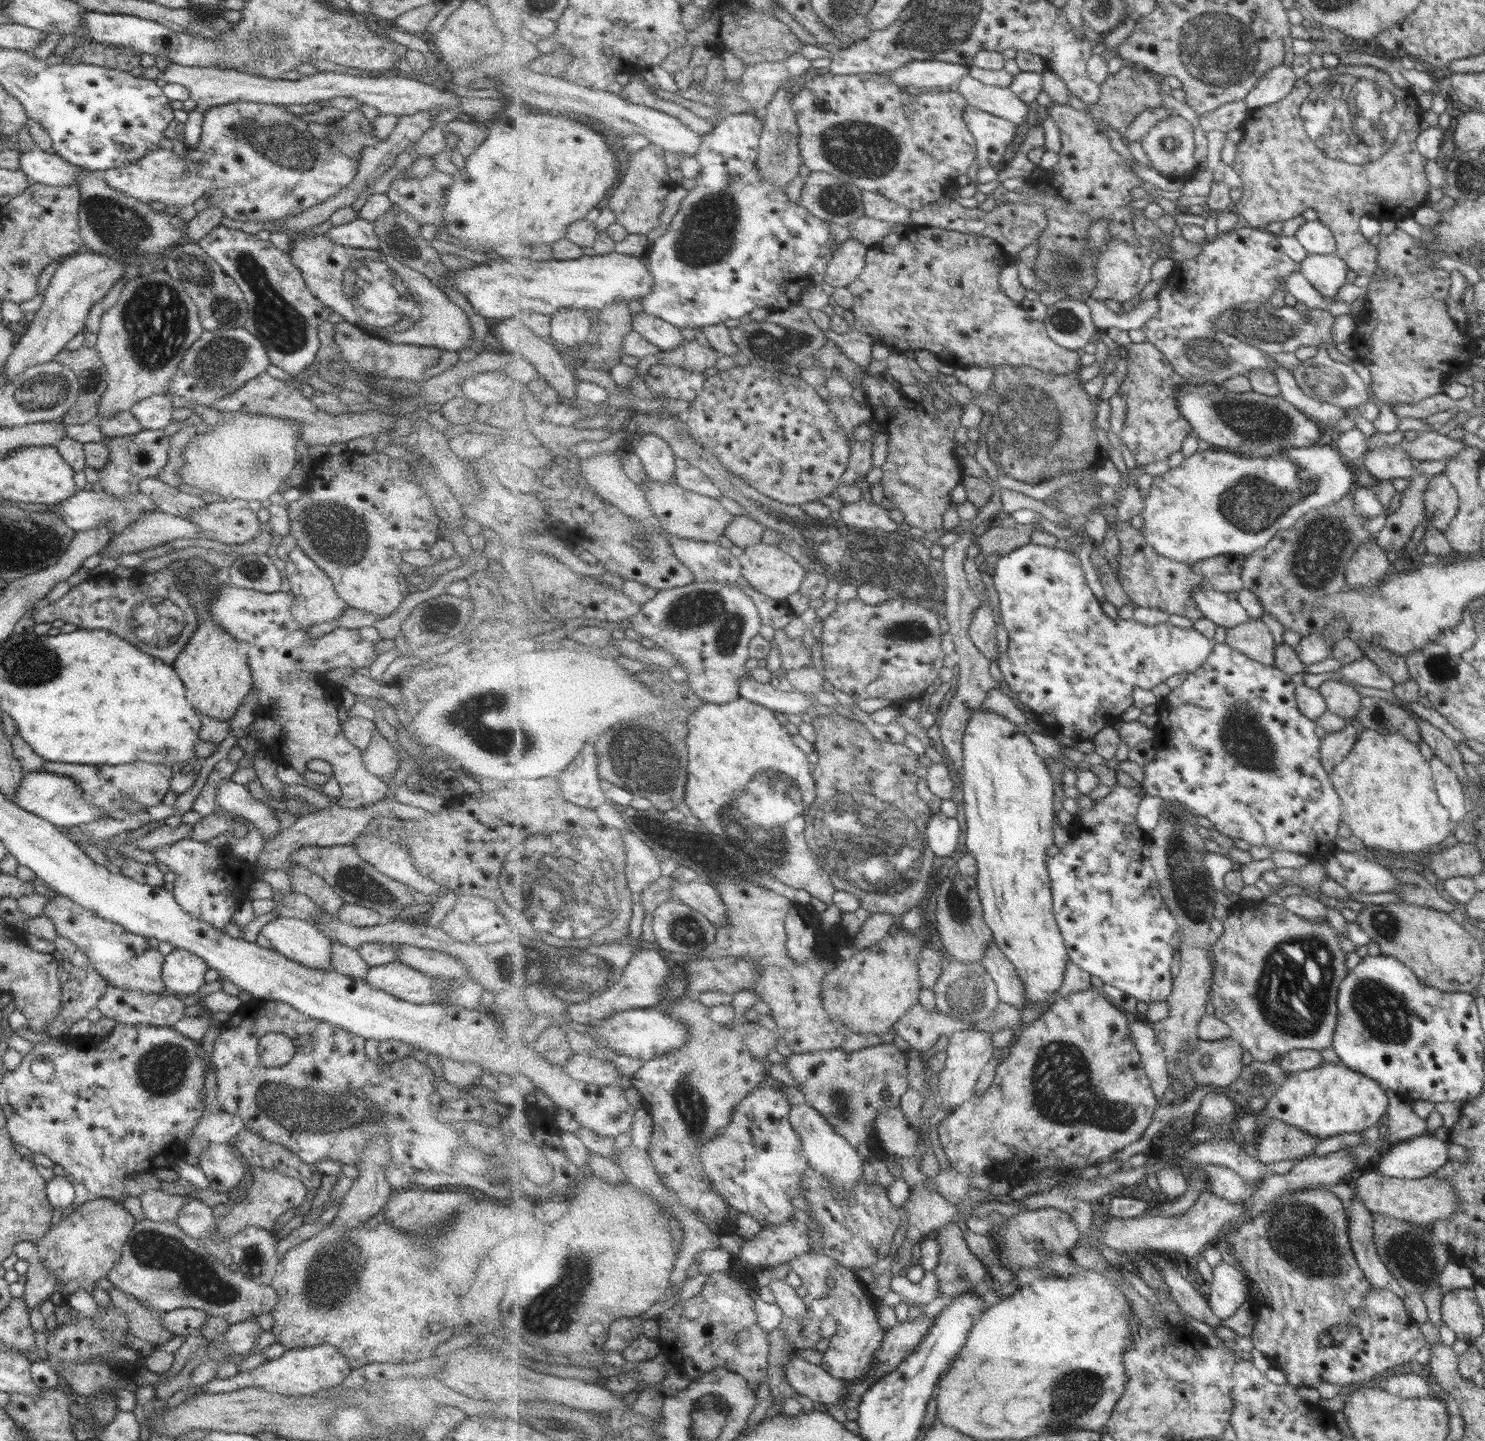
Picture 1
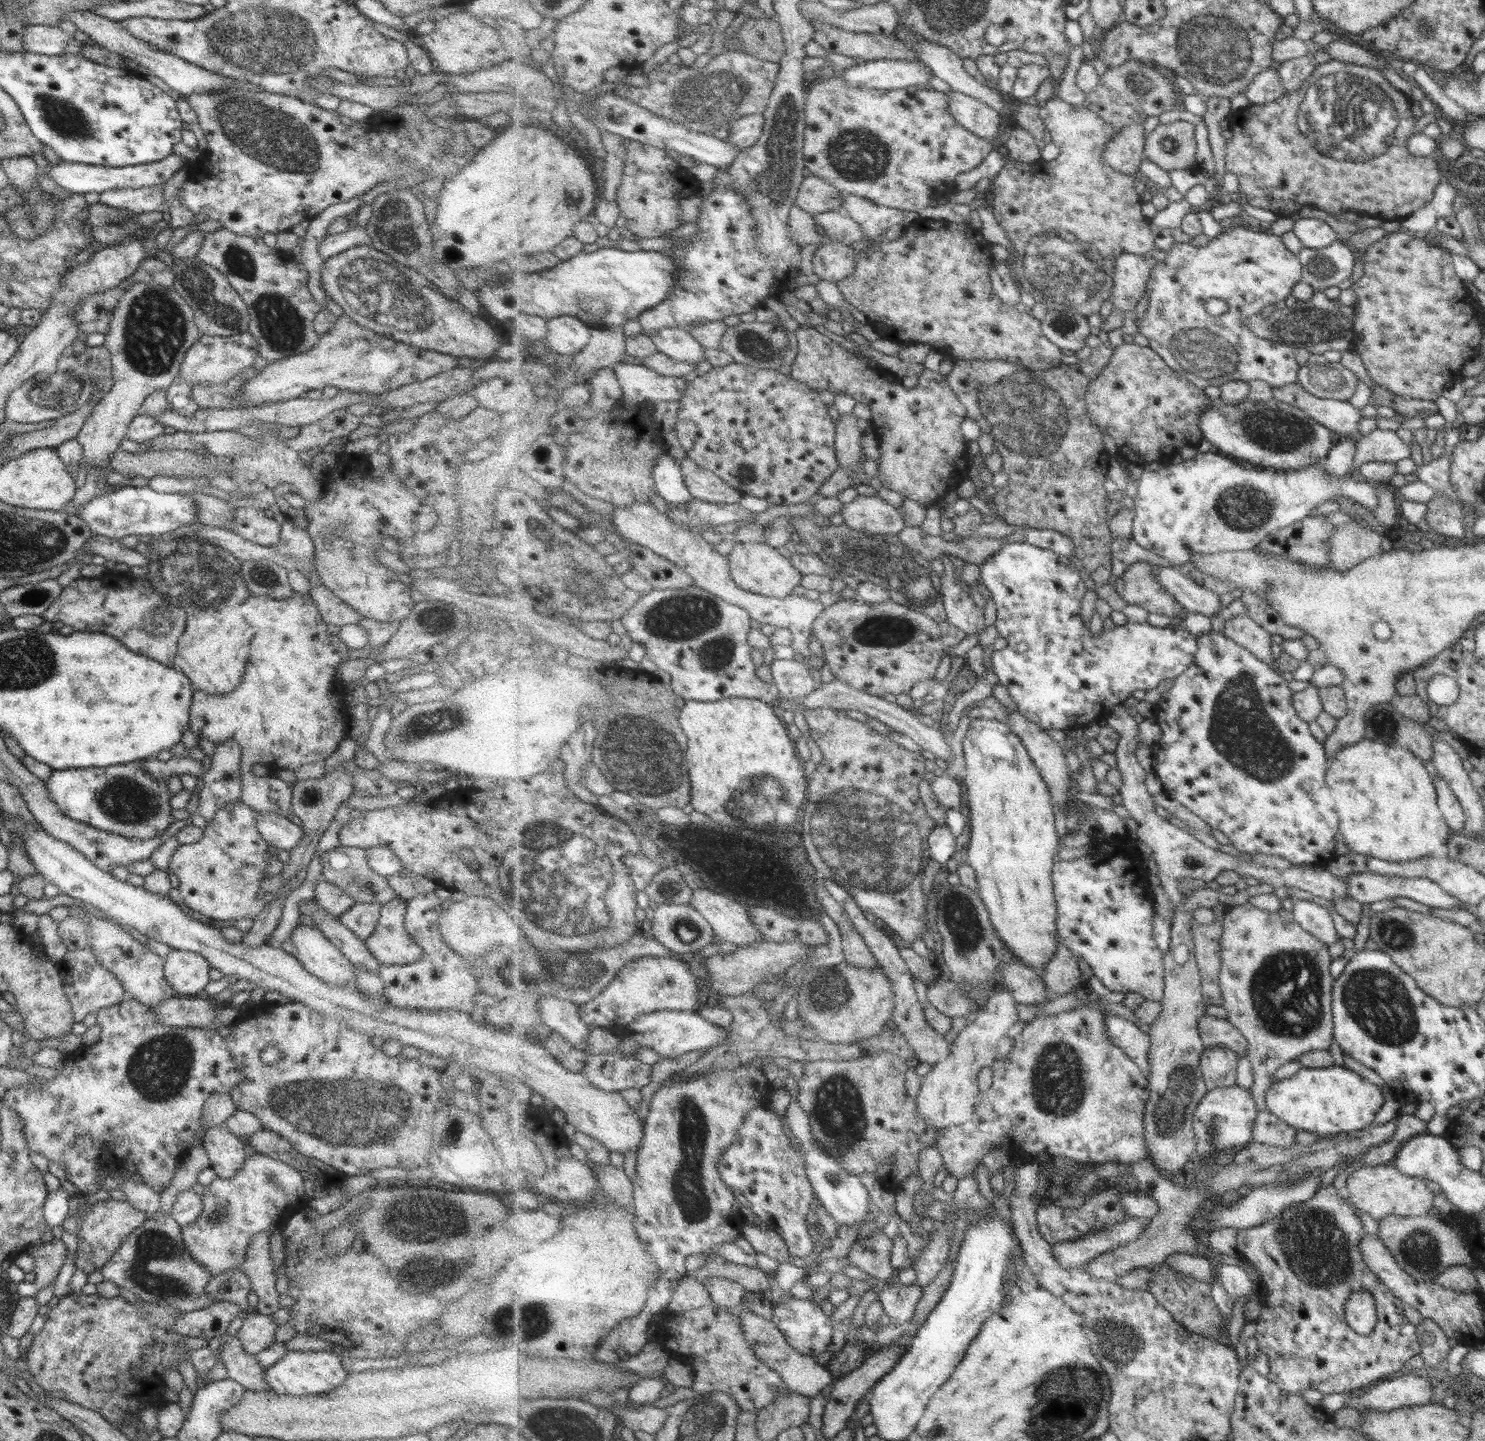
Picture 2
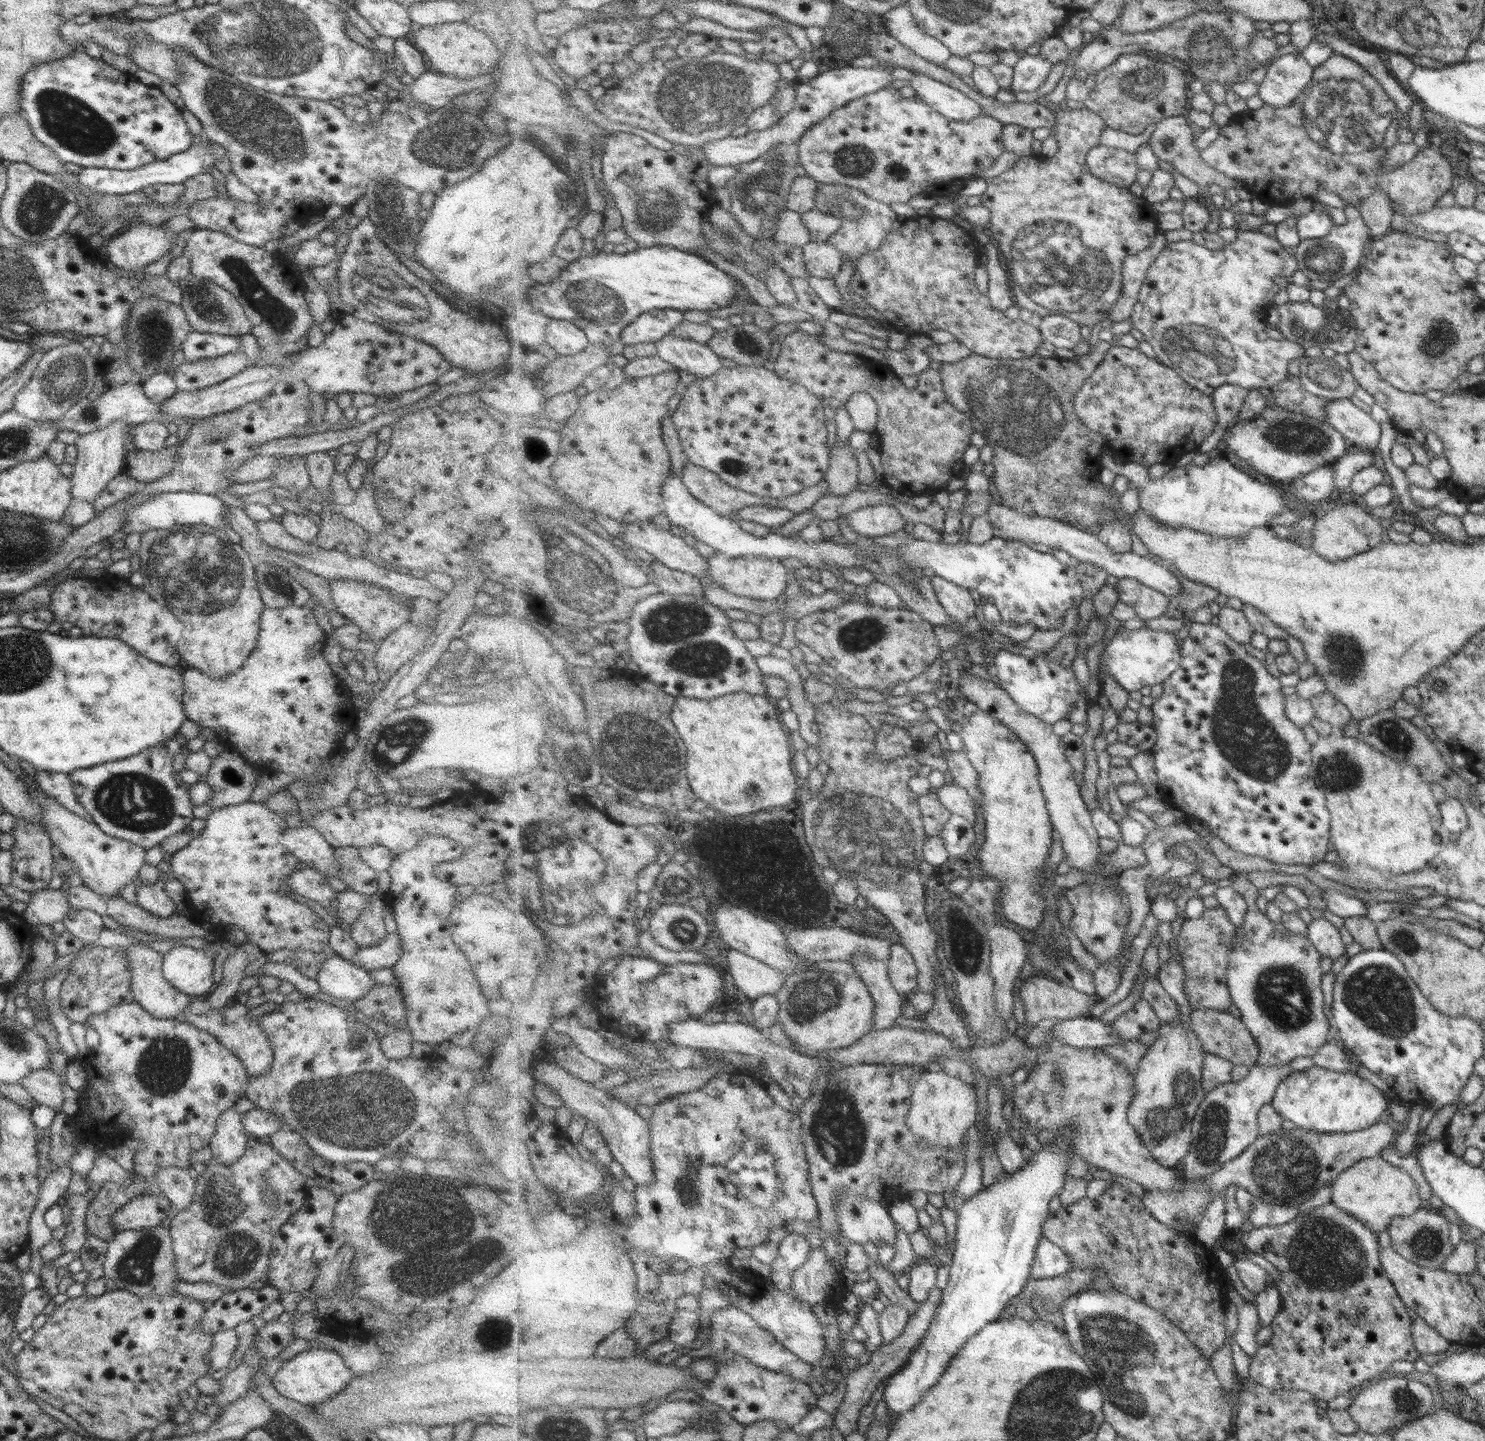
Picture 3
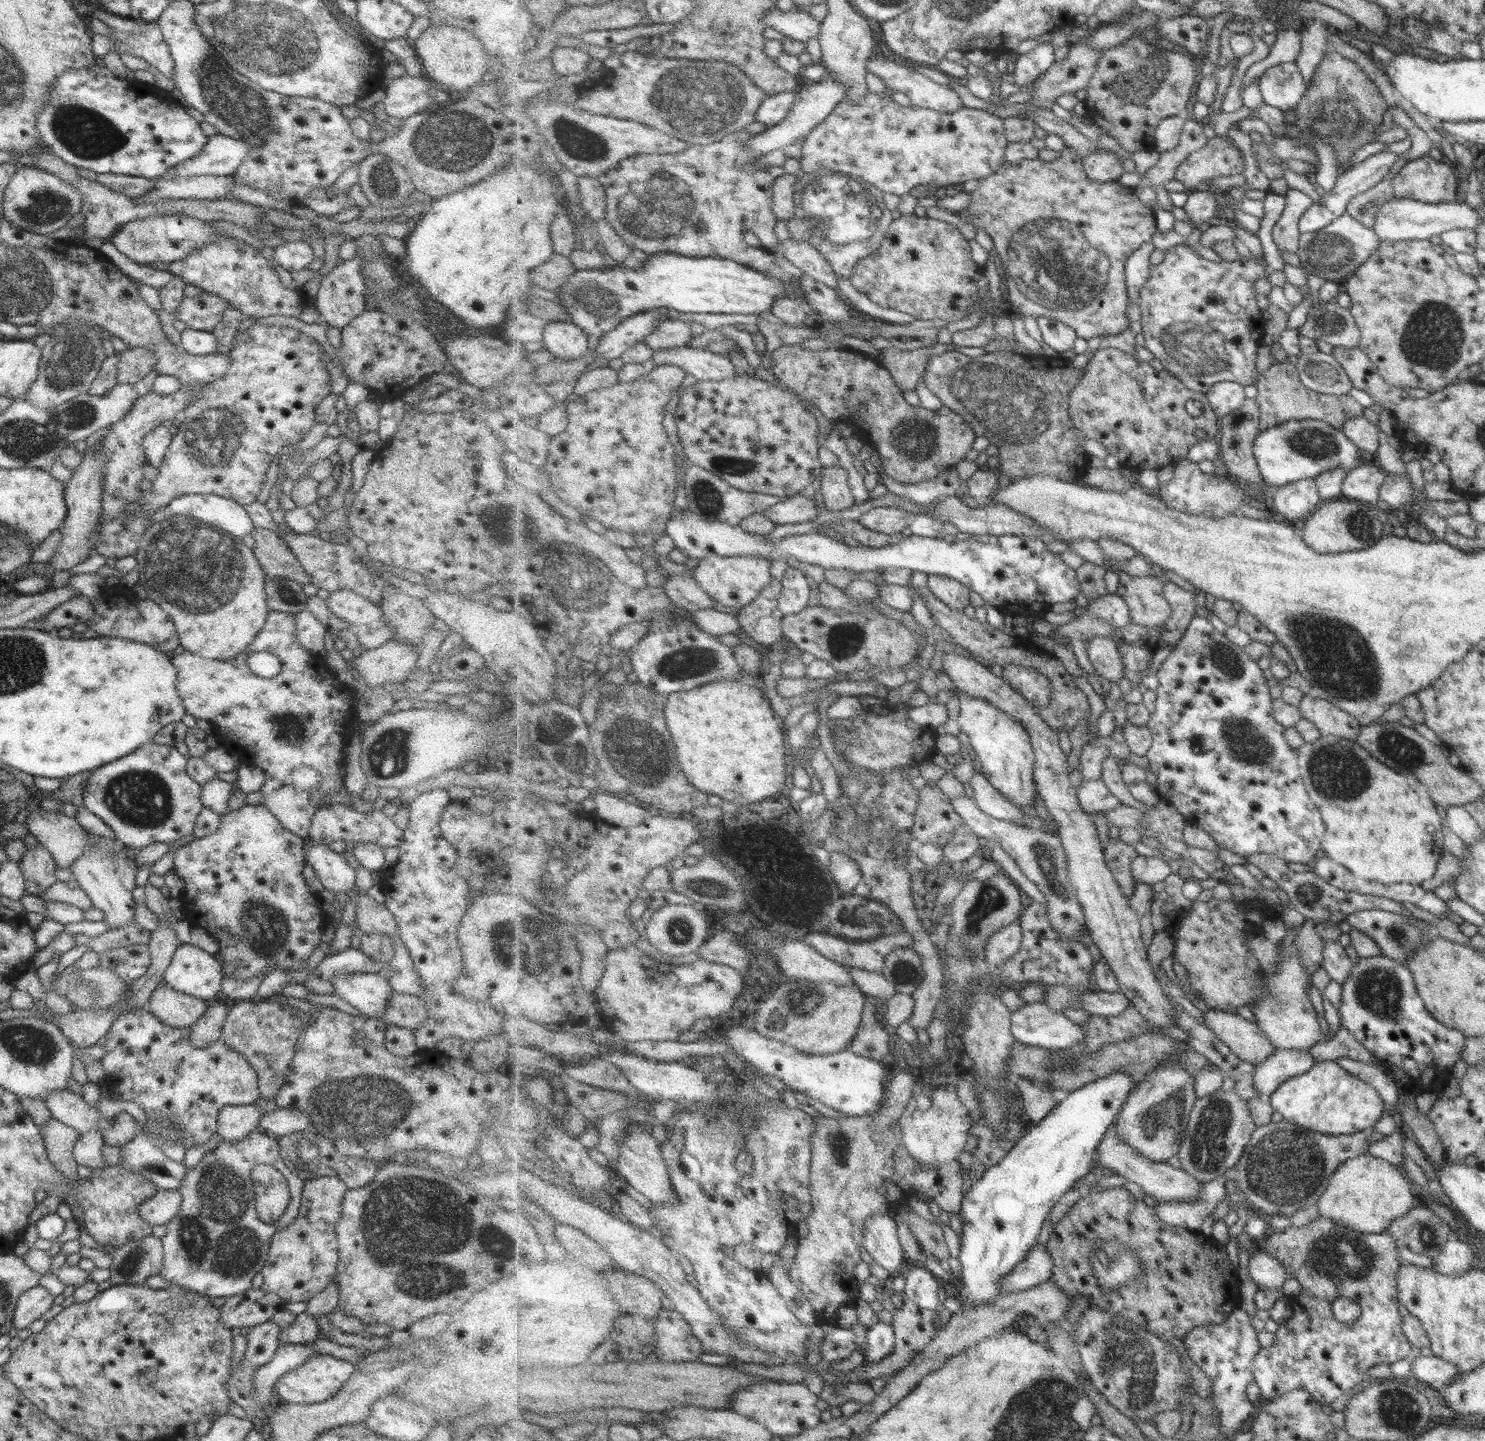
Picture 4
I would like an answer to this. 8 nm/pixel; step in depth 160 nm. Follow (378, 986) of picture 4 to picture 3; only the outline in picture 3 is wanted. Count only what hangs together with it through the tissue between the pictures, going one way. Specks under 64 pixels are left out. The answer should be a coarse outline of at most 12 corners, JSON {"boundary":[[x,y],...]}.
{"boundary":[[334,953],[320,963],[322,993],[353,1004],[377,985]]}

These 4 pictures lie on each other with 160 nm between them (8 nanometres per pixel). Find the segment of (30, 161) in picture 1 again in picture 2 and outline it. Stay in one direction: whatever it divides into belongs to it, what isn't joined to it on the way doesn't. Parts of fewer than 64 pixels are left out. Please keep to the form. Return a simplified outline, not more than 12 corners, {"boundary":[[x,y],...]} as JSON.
{"boundary":[[174,153],[122,167],[60,160],[48,177],[82,195],[162,186],[189,163]]}

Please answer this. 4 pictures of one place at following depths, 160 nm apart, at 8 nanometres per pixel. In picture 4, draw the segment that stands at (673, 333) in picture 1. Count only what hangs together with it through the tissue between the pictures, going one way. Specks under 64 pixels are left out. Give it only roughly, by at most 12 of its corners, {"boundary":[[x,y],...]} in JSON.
{"boundary":[[688,345],[657,350],[657,366],[700,381],[737,375],[727,355]]}

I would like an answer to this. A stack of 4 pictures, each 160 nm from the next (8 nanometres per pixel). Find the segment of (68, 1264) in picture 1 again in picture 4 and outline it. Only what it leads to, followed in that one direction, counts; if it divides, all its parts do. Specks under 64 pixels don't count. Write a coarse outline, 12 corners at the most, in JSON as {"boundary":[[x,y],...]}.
{"boundary":[[177,1190],[158,1192],[139,1206],[150,1226],[167,1225],[180,1212]]}

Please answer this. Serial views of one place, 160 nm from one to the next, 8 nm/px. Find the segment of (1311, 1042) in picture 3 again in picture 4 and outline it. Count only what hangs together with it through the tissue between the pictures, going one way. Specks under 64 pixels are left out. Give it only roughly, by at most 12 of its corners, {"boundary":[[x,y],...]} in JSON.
{"boundary":[[1296,946],[1252,1006],[1278,1050],[1309,1051],[1322,1039]]}

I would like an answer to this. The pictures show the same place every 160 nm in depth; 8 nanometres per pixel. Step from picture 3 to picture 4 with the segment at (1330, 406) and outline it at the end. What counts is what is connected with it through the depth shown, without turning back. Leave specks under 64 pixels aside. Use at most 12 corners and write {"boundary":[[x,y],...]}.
{"boundary":[[1364,415],[1340,428],[1370,459],[1379,447],[1379,429]]}

